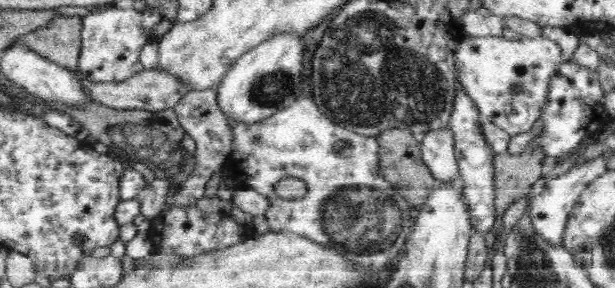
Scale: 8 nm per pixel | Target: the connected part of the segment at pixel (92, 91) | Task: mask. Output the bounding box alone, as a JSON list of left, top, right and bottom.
[77,69,188,110]

